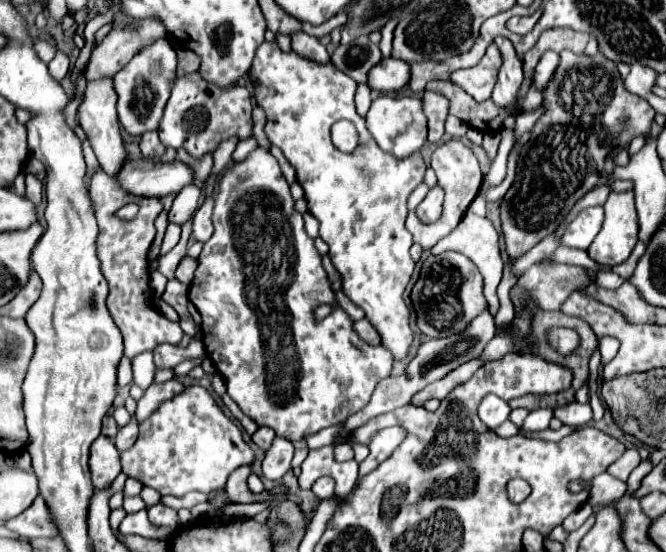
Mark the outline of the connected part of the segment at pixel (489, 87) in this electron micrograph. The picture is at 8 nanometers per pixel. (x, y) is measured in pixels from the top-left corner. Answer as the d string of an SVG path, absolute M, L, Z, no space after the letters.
M491 44L477 66L467 68L467 70L457 70L451 74L449 80L453 84L461 86L473 98L487 100L487 98L491 98L491 92L493 92L493 86L497 80L499 62L501 62L501 54L499 54L497 46Z

